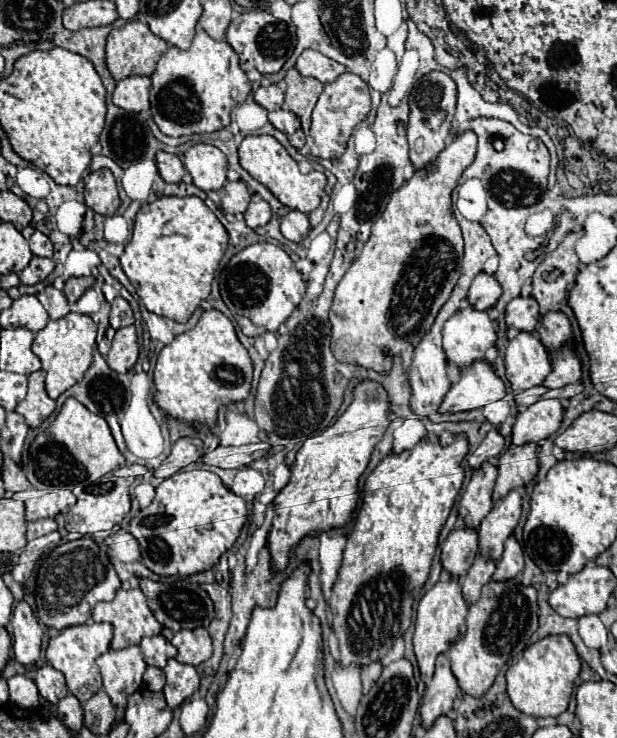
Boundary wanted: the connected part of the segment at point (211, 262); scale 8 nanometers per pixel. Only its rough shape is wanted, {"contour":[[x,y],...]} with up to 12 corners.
{"contour":[[199,197],[139,209],[121,267],[151,313],[187,323],[225,227]]}

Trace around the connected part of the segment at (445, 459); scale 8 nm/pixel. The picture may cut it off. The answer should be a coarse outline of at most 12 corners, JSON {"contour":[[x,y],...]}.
{"contour":[[465,437],[367,477],[329,607],[341,667],[409,629]]}

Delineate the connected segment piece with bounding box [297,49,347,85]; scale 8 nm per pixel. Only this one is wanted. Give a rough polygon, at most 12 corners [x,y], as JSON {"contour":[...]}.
{"contour":[[307,49],[297,59],[303,77],[333,83],[347,69]]}

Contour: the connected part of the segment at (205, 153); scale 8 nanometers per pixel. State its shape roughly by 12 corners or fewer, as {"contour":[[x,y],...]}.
{"contour":[[197,143],[183,153],[193,185],[221,189],[227,157],[213,145]]}

